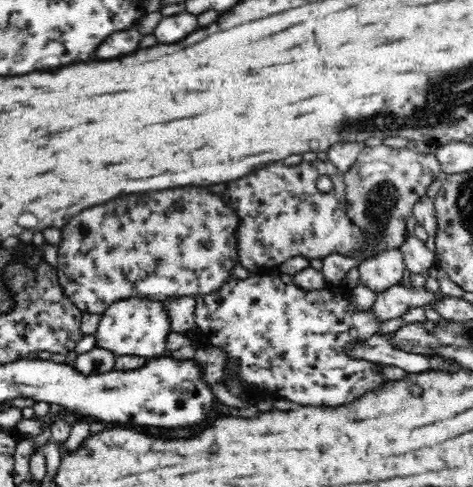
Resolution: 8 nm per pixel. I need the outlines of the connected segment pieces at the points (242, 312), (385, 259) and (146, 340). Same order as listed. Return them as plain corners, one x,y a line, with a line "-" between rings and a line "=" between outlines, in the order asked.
268,272
251,274
247,279
238,279
234,276
228,282
225,282
220,290
196,298
196,329
198,334
206,336
208,342
210,342
210,346
217,346
226,353
228,358
233,358
238,361
238,369
240,369
238,378
243,386
247,387
251,384
252,386
256,386
256,390
261,393
262,397
271,400
276,400
276,398
288,399
296,403
296,406
341,406
342,404
346,404
346,402
352,402
352,400
360,398
360,396
363,396
366,392
370,393
370,390
378,389
380,385
387,381
376,373
375,369
382,368
378,364
371,364
364,360
353,360
352,358
347,358
345,354
345,347
350,342
373,336
378,331
378,326
380,326
380,321
374,319
374,315
372,315
370,311
358,312
354,311
354,309
348,309
348,298
350,298
352,292
353,290
338,285
324,286
318,290
307,291
298,288
294,283
285,284
282,282
279,275
273,275
=
388,249
380,254
362,260
357,266
359,284
380,294
387,288
400,285
406,265
400,249
=
136,297
110,304
100,315
94,337
96,337
96,348
109,350
115,356
151,359
160,358
167,351
166,338
170,331
170,319
163,303

